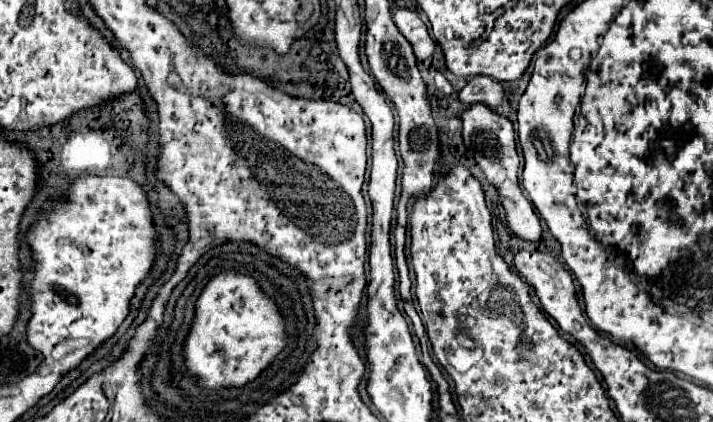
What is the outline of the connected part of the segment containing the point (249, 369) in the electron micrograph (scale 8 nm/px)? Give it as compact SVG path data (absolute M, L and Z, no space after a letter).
M226 271L210 279L210 283L204 287L196 303L196 317L190 329L190 341L186 341L186 347L184 347L186 367L208 389L242 387L244 383L258 377L274 361L274 357L284 349L284 345L286 345L284 319L278 313L278 307L274 305L274 301L260 291L258 283L252 277Z

